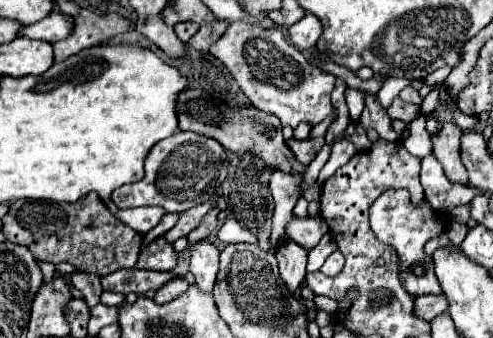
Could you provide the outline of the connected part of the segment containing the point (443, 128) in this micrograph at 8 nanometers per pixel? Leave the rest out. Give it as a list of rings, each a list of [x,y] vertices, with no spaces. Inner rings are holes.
[[[434,117],[436,123],[440,125],[438,133],[432,133],[432,153],[434,157],[440,161],[440,165],[444,167],[444,173],[448,175],[450,181],[454,183],[468,183],[468,175],[466,175],[466,167],[460,161],[458,155],[458,147],[460,147],[460,139],[462,139],[462,129],[454,123],[454,121],[444,121]]]

